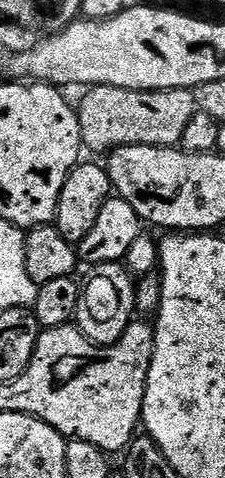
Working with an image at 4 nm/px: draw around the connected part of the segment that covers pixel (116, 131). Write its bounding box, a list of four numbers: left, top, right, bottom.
[78,85,198,155]

